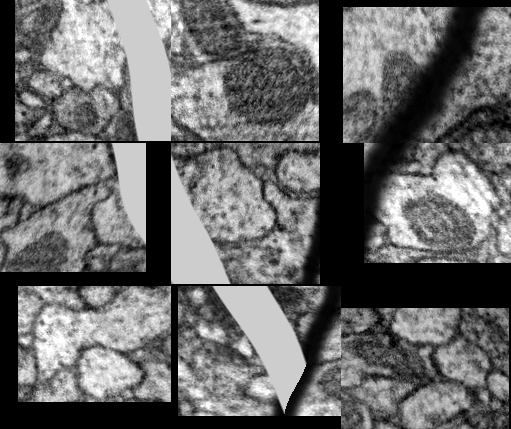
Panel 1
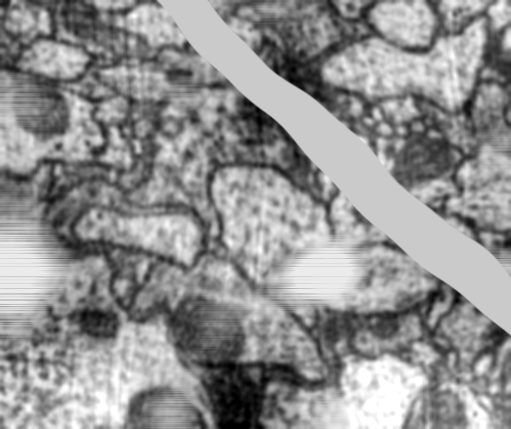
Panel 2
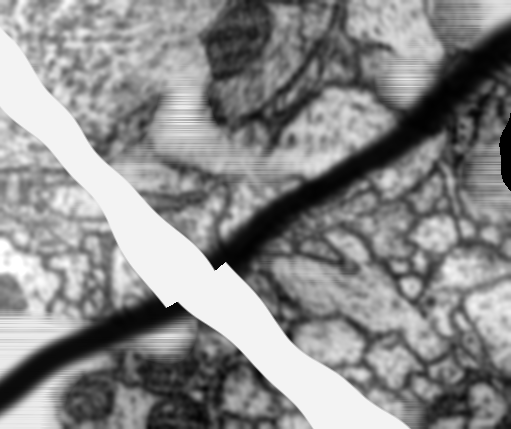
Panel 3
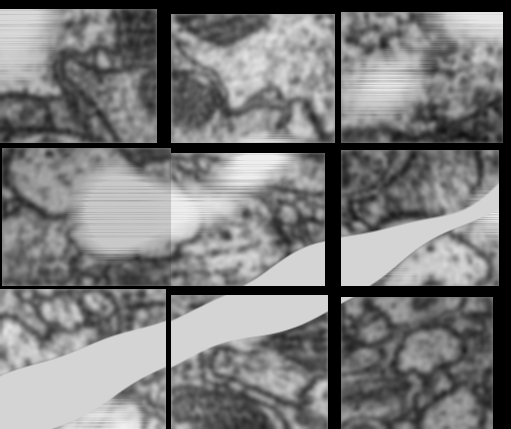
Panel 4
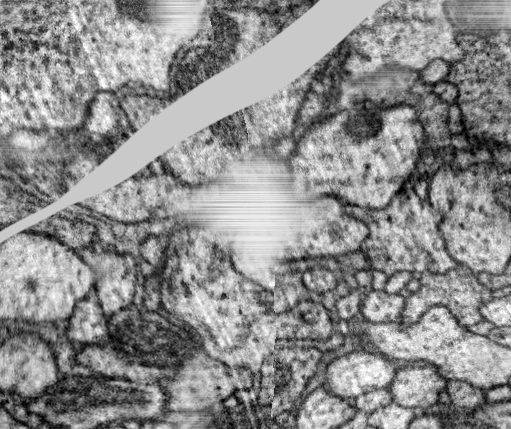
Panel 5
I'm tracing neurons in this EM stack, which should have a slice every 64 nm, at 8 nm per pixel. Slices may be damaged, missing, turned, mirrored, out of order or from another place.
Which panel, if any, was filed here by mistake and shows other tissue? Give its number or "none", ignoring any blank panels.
none

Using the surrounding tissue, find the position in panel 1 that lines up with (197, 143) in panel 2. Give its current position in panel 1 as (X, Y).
(299, 255)

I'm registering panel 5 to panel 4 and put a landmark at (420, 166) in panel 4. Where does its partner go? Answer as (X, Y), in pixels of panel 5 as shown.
(0, 183)

